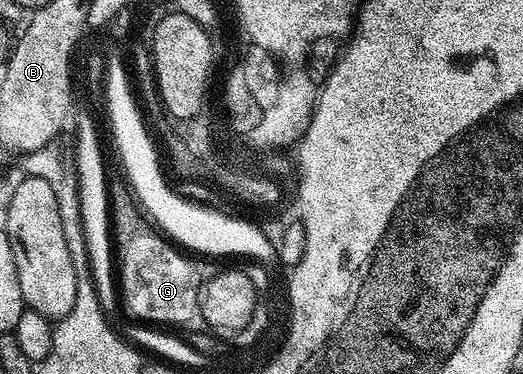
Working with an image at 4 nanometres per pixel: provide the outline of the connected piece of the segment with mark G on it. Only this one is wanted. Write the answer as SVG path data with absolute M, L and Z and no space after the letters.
M122 171L107 172L107 202L109 231L113 237L114 251L117 253L117 280L121 285L121 300L125 308L127 304L128 310L136 316L136 321L150 322L155 326L187 324L191 319L196 319L199 316L199 289L203 287L204 277L199 276L198 266L190 260L192 257L176 247L144 211Z

